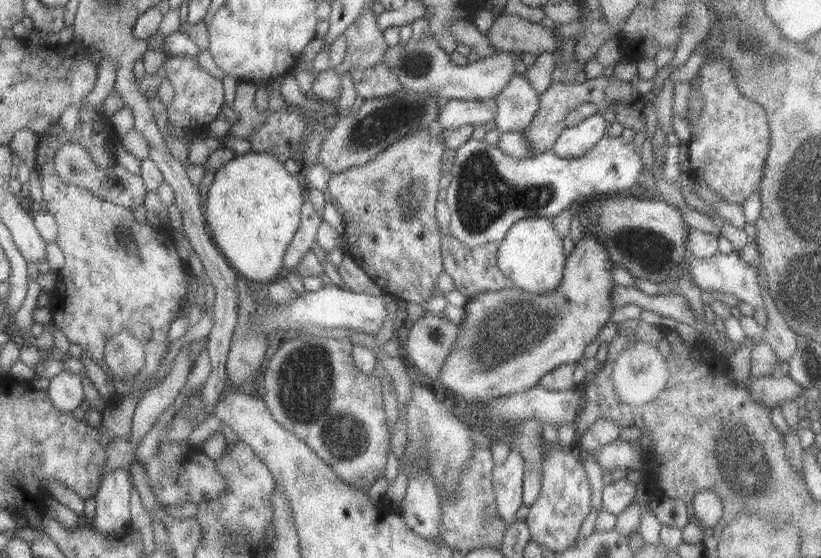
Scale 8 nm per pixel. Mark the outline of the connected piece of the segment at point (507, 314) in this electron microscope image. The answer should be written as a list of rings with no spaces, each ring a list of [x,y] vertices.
[[[584,229],[581,238],[565,258],[563,274],[555,290],[536,295],[512,286],[505,290],[473,294],[463,306],[463,320],[457,324],[457,338],[441,364],[438,382],[443,384],[448,396],[459,396],[473,407],[495,397],[523,392],[537,385],[539,379],[556,366],[579,362],[585,346],[596,338],[612,313],[613,306],[609,300],[614,285],[612,269],[613,264],[603,251],[603,246],[589,230]]]

